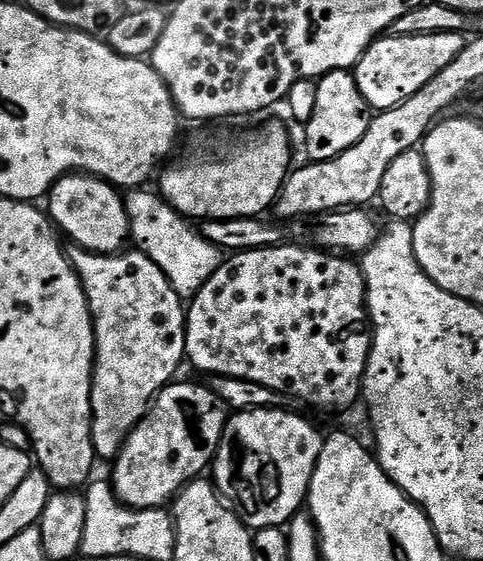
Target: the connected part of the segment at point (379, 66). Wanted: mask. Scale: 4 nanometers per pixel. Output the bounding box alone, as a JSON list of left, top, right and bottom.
[355,31,467,112]

